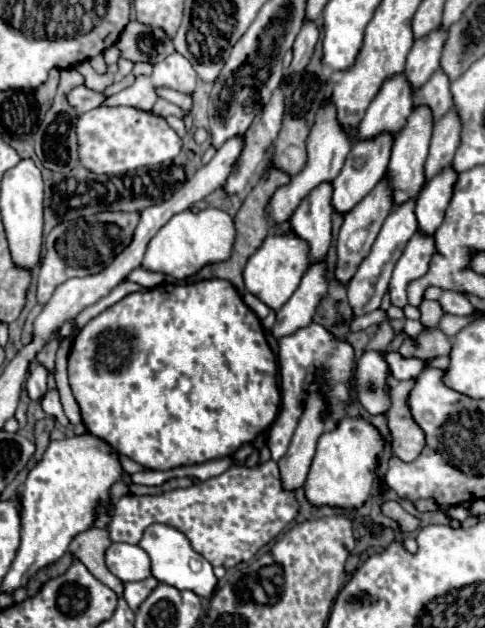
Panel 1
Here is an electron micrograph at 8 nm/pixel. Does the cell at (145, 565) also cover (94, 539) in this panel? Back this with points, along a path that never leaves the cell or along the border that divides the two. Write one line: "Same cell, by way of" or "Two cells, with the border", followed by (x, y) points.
Two cells, with the border (112, 543), (106, 551), (106, 565), (124, 583)

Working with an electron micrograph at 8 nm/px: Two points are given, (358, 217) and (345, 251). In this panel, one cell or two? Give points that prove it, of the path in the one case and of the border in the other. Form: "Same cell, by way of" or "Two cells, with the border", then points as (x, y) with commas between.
Same cell, by way of (354, 225), (343, 238), (343, 249)

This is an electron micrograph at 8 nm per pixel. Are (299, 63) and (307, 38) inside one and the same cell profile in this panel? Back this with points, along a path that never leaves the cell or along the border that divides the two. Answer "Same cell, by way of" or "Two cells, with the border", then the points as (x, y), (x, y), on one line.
Same cell, by way of (308, 51)

